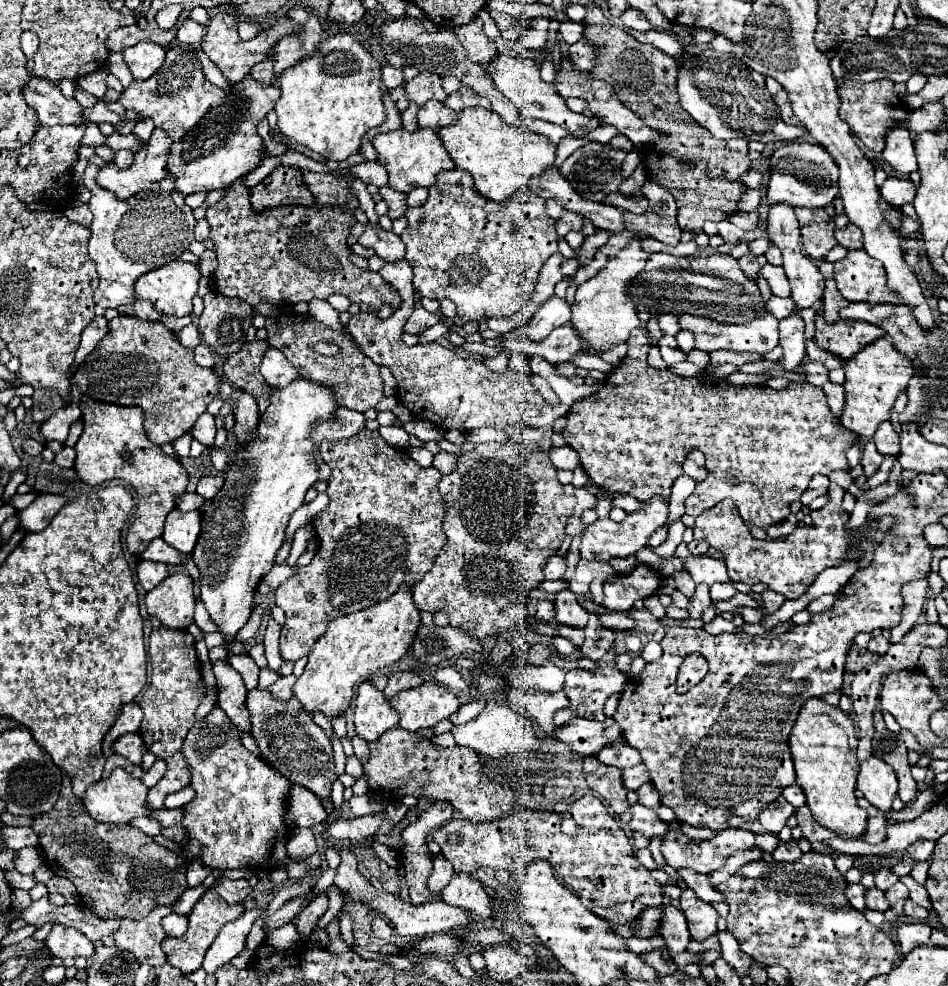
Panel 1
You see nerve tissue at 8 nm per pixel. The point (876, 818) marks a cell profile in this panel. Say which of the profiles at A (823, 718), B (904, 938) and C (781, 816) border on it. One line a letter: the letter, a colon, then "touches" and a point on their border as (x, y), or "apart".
A: touches (867, 815)
B: apart
C: apart

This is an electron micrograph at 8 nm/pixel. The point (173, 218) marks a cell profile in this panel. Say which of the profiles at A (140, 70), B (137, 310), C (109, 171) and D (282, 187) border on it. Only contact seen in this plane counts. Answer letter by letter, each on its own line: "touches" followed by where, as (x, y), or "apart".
A: apart
B: touches (127, 303)
C: touches (135, 193)
D: apart

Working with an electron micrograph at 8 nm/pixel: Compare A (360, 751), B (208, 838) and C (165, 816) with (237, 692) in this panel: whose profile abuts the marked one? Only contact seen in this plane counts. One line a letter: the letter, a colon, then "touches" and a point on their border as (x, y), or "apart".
A: apart
B: touches (230, 719)
C: apart

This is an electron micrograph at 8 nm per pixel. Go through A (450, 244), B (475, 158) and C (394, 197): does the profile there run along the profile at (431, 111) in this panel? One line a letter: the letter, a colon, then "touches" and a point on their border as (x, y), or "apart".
A: apart
B: touches (450, 124)
C: apart

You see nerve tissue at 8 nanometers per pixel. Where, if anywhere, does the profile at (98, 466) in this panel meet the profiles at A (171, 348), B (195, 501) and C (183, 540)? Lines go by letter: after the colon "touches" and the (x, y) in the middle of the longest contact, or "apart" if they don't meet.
A: touches (120, 405)
B: touches (177, 498)
C: touches (164, 522)

